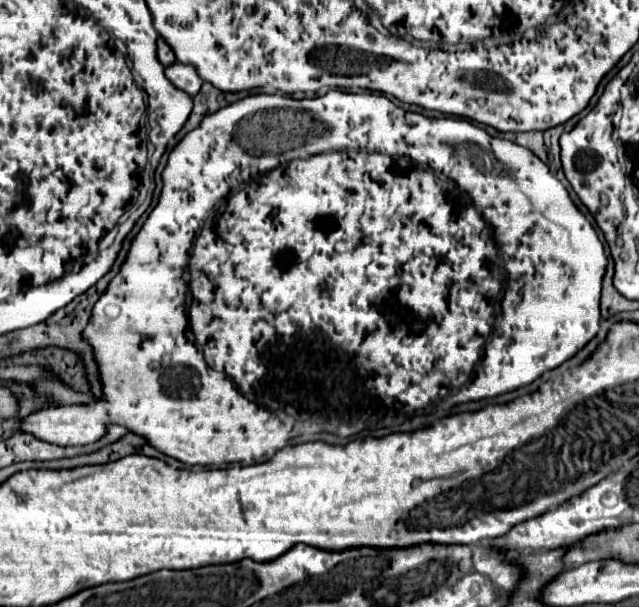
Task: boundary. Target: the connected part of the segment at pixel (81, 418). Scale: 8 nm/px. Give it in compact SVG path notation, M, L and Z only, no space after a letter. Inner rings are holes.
M94 401L90 405L68 405L68 407L50 407L30 413L26 419L20 421L20 431L32 433L40 441L54 443L54 445L86 445L94 443L106 433L108 415L104 401Z

